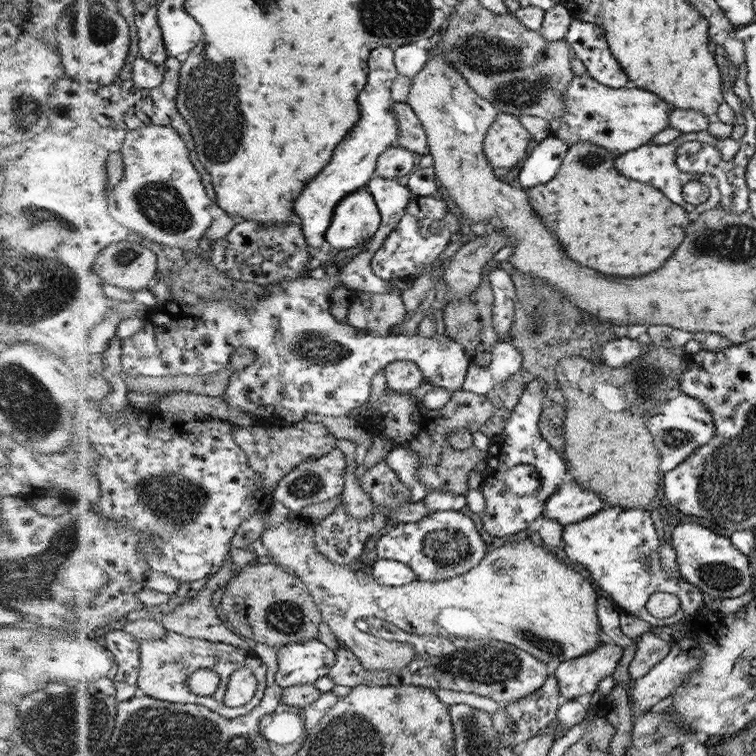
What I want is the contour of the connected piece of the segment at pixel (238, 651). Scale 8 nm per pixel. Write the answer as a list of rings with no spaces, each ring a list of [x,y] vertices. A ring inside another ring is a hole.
[[[168,631],[163,639],[140,639],[141,641],[141,675],[139,678],[142,694],[182,704],[204,705],[218,714],[226,715],[228,720],[242,718],[250,714],[264,700],[269,689],[269,666],[248,647],[236,646],[234,643],[201,639],[180,634],[178,631]],[[244,667],[252,667],[259,678],[257,695],[244,706],[232,708],[227,705],[226,695],[232,675]],[[203,668],[210,668],[221,674],[222,682],[218,694],[199,695],[189,685],[189,678]]]

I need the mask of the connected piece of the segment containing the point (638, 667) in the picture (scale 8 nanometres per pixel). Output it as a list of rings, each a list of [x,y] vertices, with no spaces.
[[[652,631],[641,634],[636,643],[637,651],[629,664],[629,672],[634,679],[648,674],[654,666],[666,658],[672,647],[672,644]]]

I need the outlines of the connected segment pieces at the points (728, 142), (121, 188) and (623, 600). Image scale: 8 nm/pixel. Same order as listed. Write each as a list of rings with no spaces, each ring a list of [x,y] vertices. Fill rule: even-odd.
[[[698,130],[689,133],[681,133],[679,137],[668,144],[658,145],[650,142],[639,146],[636,150],[631,150],[629,153],[621,154],[616,158],[618,170],[622,170],[622,174],[630,174],[630,178],[634,178],[634,180],[638,180],[638,182],[646,182],[646,184],[650,184],[650,186],[658,186],[658,190],[662,190],[668,198],[674,198],[674,202],[678,202],[678,204],[682,207],[686,206],[687,211],[702,214],[711,208],[719,206],[720,193],[717,187],[719,182],[714,175],[689,173],[684,170],[684,168],[678,166],[676,158],[677,150],[681,144],[685,144],[690,141],[703,142],[704,144],[713,146],[722,154],[722,156],[724,156],[725,160],[728,161],[734,158],[734,155],[739,149],[739,141],[734,141],[730,137],[727,139],[718,139],[713,135],[710,135],[707,130]],[[690,181],[700,181],[704,186],[709,188],[709,197],[706,202],[702,202],[702,204],[694,206],[683,199],[682,189]]]
[[[157,124],[130,130],[122,152],[126,174],[124,180],[108,192],[111,213],[125,227],[140,232],[144,238],[156,243],[195,252],[204,250],[204,236],[214,224],[218,210],[214,205],[215,200],[202,182],[202,174],[190,160],[188,143],[182,133],[174,126]]]
[[[613,506],[599,509],[596,514],[588,516],[582,522],[574,522],[563,528],[562,546],[567,554],[567,560],[584,566],[592,572],[592,577],[598,582],[615,606],[618,612],[630,613],[654,626],[670,626],[682,622],[684,616],[692,615],[702,606],[702,594],[700,589],[690,584],[682,576],[663,575],[654,582],[640,582],[640,568],[644,568],[644,562],[650,562],[650,572],[661,574],[661,556],[658,556],[658,534],[654,528],[654,522],[648,512],[632,507]],[[654,592],[675,594],[679,598],[679,609],[676,614],[668,618],[656,618],[646,610],[646,602]]]

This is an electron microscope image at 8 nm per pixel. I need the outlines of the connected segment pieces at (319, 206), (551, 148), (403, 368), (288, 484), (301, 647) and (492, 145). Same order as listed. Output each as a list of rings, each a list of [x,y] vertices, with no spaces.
[[[378,48],[370,53],[368,60],[369,76],[366,81],[366,90],[358,94],[358,102],[362,102],[362,122],[350,129],[350,138],[338,146],[338,154],[334,154],[334,162],[329,162],[314,180],[305,188],[305,192],[296,200],[296,217],[300,218],[305,228],[306,240],[312,249],[320,249],[326,242],[328,230],[334,207],[342,198],[362,190],[375,176],[377,161],[382,153],[399,138],[399,118],[395,113],[391,95],[391,86],[394,84],[399,72],[396,67],[396,55],[393,48]]]
[[[548,136],[538,143],[523,162],[523,167],[517,171],[521,185],[532,188],[548,182],[558,172],[568,149],[568,143],[554,136]]]
[[[408,361],[391,362],[382,371],[386,376],[387,388],[400,394],[413,393],[423,384],[425,377],[419,366]]]
[[[338,447],[333,448],[326,456],[303,462],[300,466],[296,467],[296,470],[293,470],[284,477],[284,480],[273,492],[273,500],[283,502],[288,508],[293,510],[294,515],[303,512],[311,504],[326,502],[329,498],[342,493],[345,464],[344,454]]]
[[[313,638],[280,647],[279,661],[277,681],[286,689],[290,686],[314,685],[330,672],[337,658],[324,642]]]
[[[499,112],[485,137],[484,149],[493,168],[510,168],[528,152],[530,134],[513,114]]]

